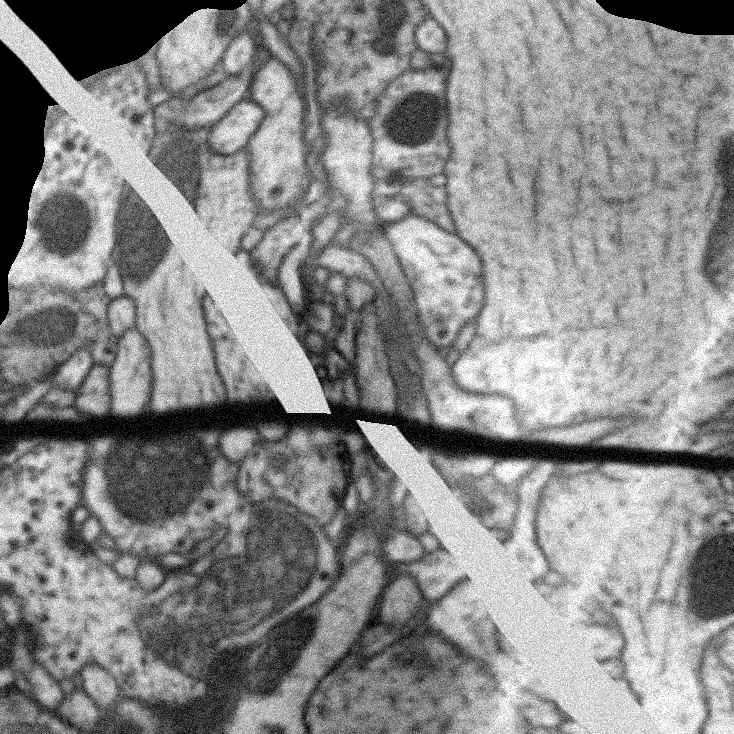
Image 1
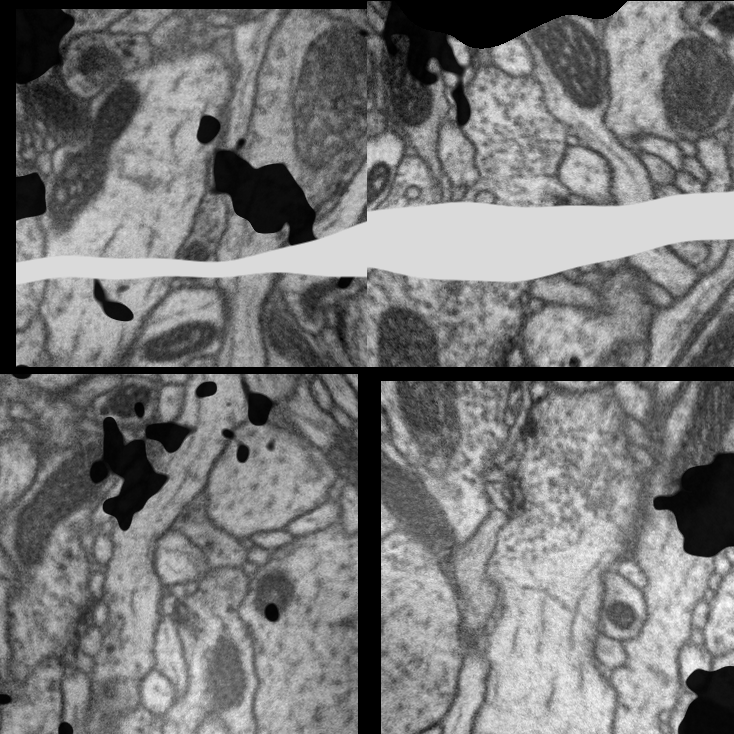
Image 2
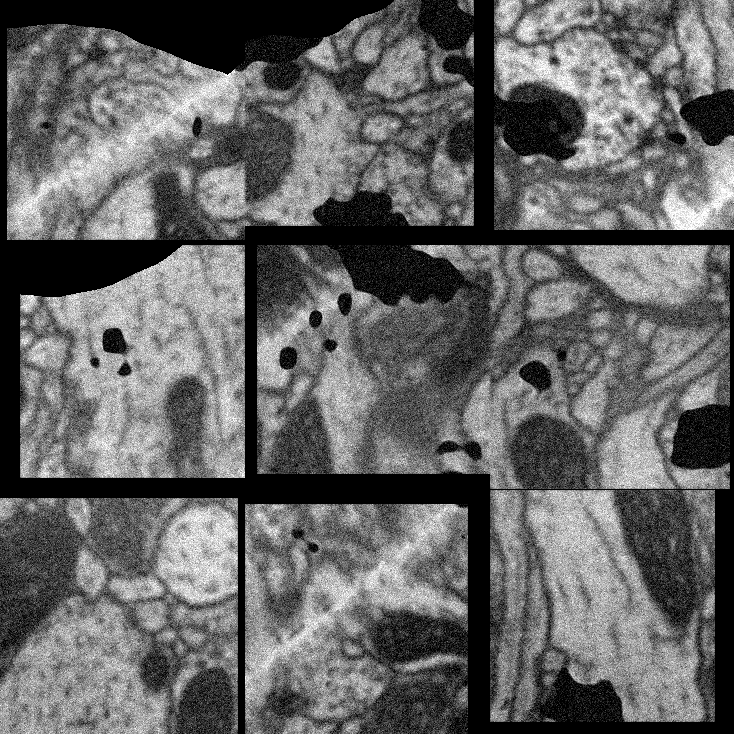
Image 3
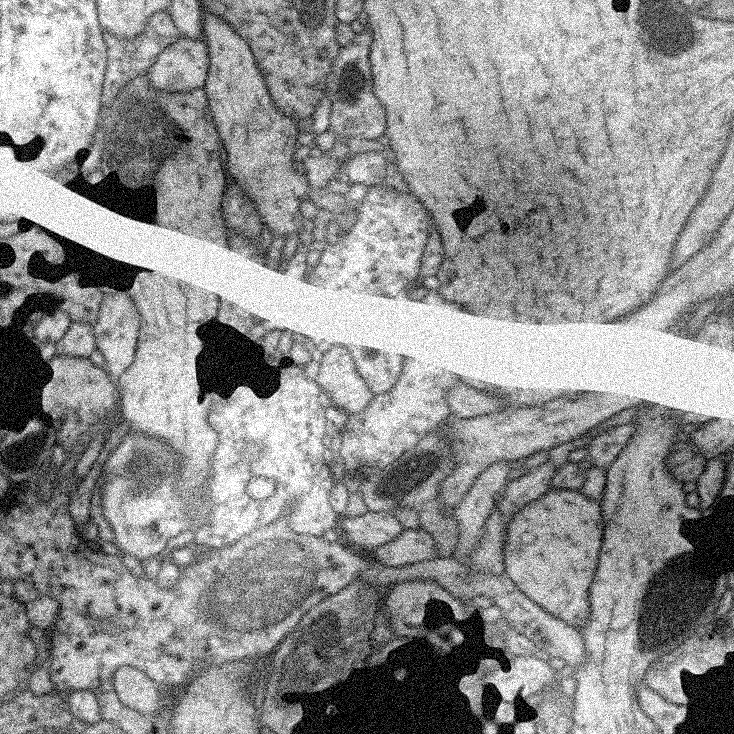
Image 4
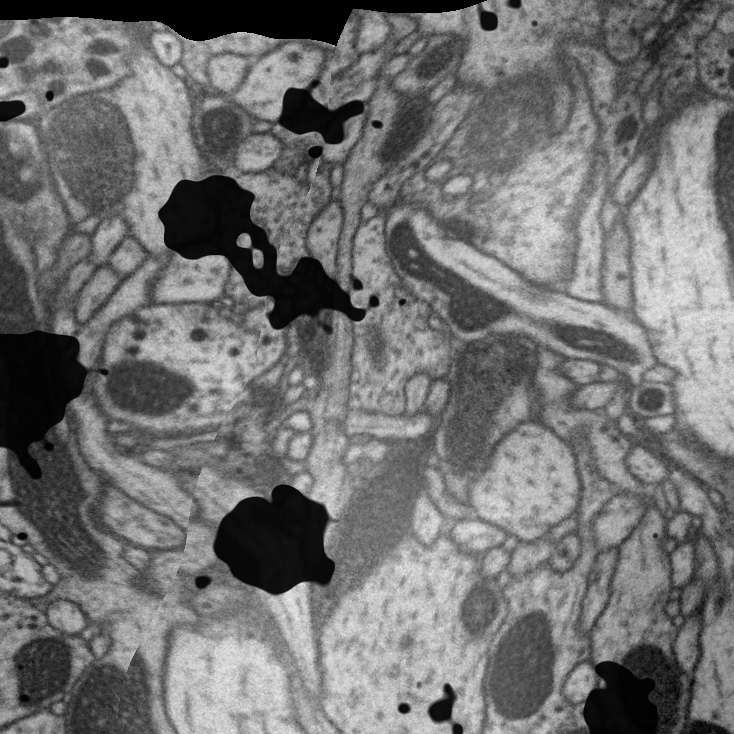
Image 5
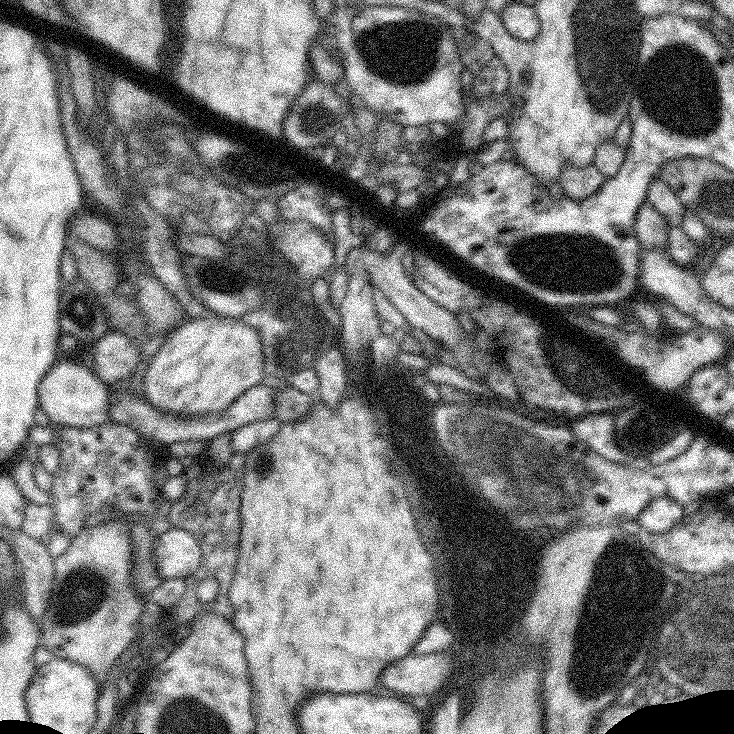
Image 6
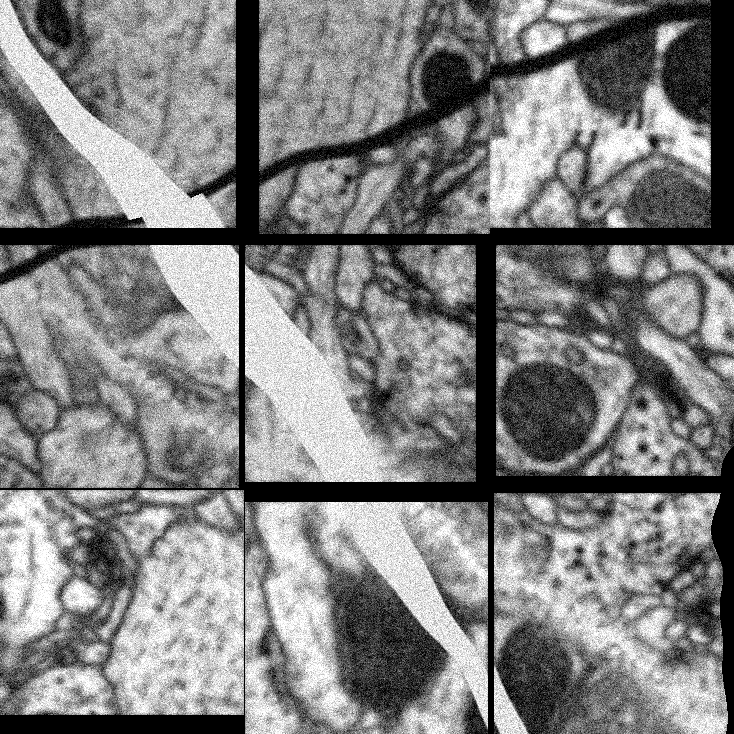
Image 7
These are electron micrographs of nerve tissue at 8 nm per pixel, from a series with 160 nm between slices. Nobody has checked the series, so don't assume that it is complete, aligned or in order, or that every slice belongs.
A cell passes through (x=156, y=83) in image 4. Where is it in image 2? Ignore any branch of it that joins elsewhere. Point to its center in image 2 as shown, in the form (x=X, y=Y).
(x=508, y=53)

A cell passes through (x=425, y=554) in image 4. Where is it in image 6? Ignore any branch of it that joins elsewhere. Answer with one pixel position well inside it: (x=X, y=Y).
(x=252, y=405)

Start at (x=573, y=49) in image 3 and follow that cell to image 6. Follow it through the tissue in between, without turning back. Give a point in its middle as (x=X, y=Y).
(x=477, y=234)

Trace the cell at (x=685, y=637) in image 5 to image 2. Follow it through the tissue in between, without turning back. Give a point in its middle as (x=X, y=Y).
(x=76, y=701)

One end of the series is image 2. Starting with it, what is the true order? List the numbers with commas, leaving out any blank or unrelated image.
2, 5, 3, 6, 7, 1, 4

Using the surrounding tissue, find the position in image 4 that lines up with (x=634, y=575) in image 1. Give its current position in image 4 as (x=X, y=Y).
(x=586, y=607)

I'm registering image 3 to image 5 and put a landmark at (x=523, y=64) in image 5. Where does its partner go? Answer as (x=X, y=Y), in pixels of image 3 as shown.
(x=164, y=345)

